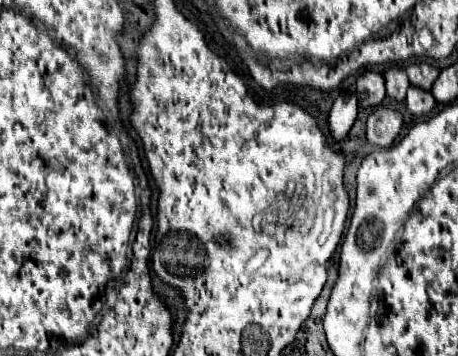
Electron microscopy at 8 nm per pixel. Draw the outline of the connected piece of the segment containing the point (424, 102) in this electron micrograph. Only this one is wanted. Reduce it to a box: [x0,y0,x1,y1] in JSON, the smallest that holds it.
[405,85,437,115]

